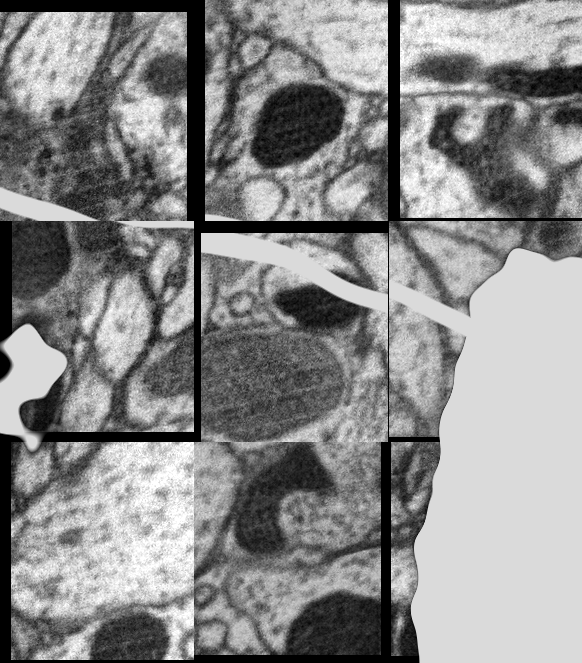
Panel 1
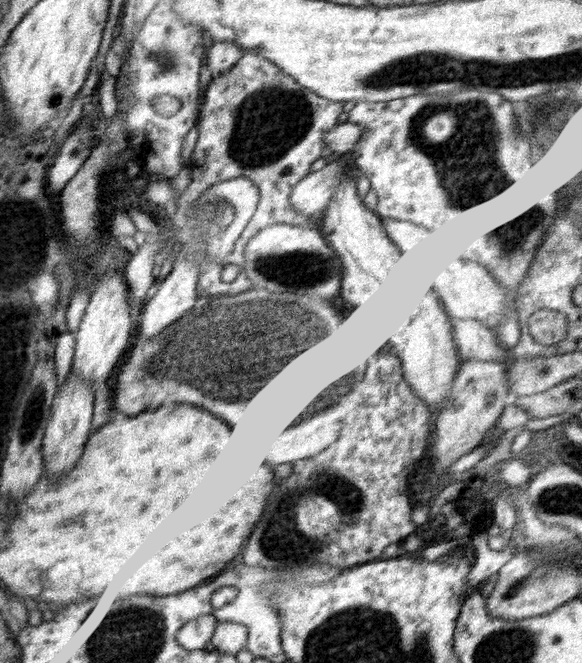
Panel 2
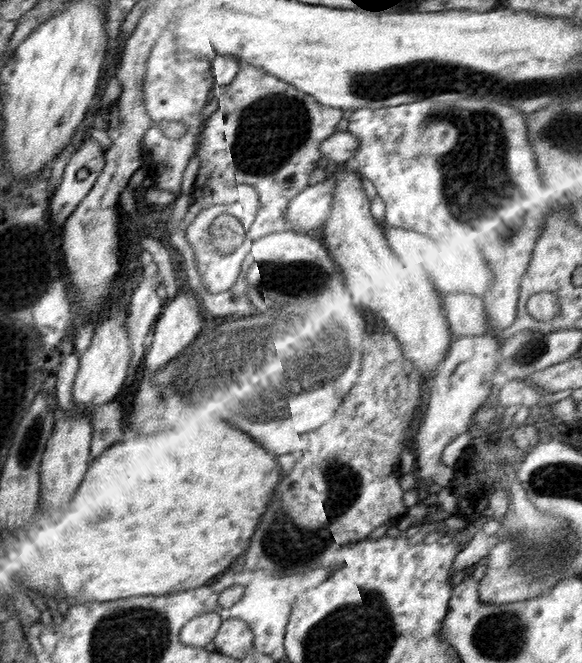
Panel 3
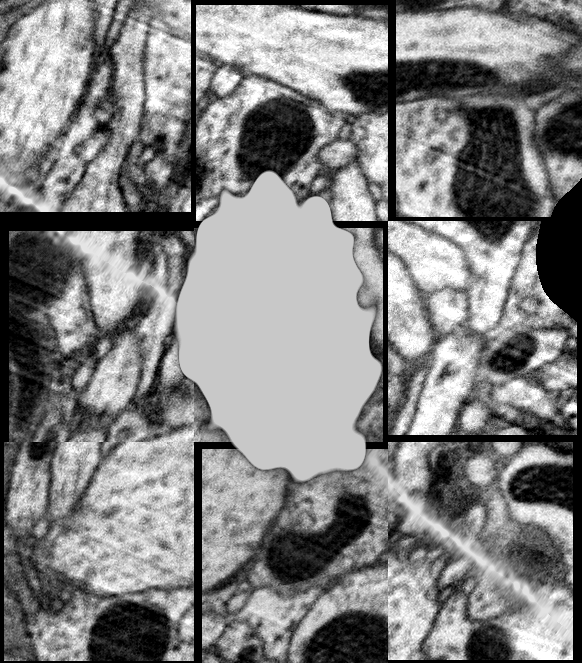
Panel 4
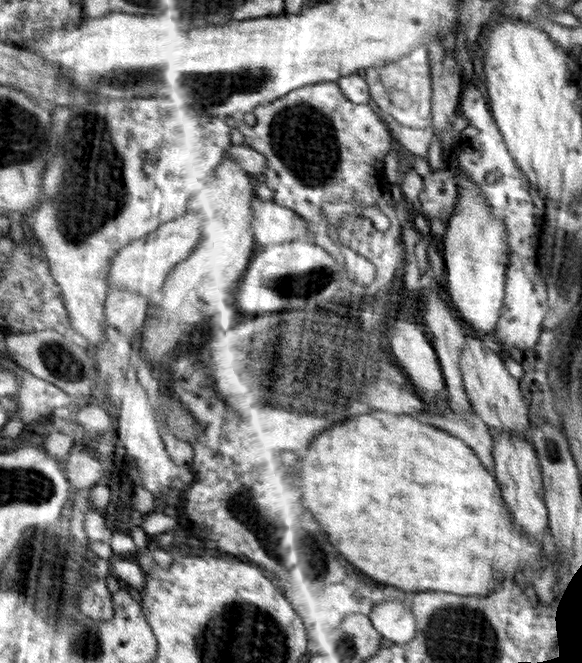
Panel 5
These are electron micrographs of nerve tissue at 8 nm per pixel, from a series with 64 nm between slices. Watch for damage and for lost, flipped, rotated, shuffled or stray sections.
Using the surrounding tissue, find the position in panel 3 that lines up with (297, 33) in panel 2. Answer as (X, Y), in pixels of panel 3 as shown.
(297, 39)

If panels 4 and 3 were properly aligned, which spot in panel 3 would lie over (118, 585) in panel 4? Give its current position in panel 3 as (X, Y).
(118, 587)

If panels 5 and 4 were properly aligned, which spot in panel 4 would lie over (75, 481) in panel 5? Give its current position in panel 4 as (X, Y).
(491, 479)

